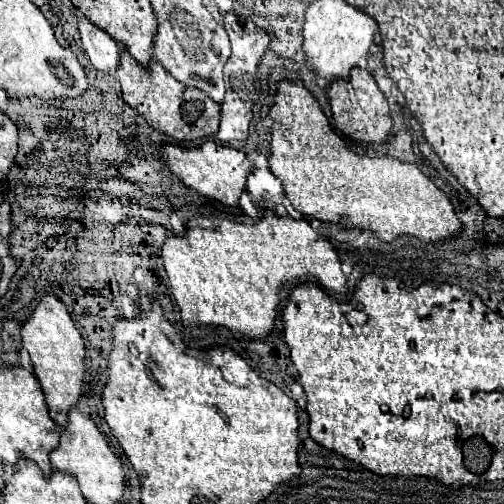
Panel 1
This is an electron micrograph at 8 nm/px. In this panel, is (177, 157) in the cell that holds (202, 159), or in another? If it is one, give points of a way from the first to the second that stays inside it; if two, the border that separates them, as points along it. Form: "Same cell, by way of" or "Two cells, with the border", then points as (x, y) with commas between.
Same cell, by way of (190, 157)

